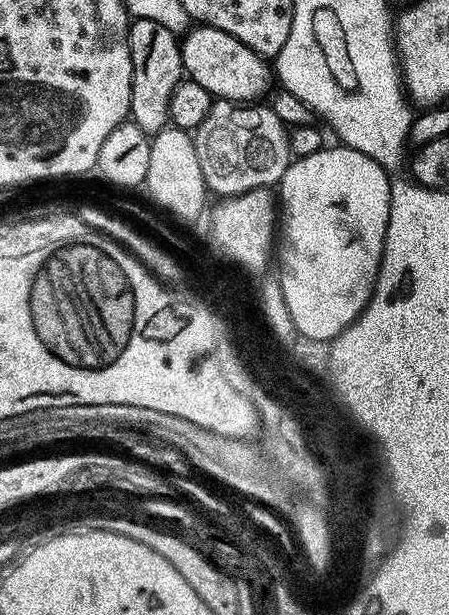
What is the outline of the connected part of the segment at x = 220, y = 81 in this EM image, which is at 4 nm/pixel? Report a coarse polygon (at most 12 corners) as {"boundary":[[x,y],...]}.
{"boundary":[[214,26],[182,39],[190,81],[214,99],[272,91],[262,55]]}

